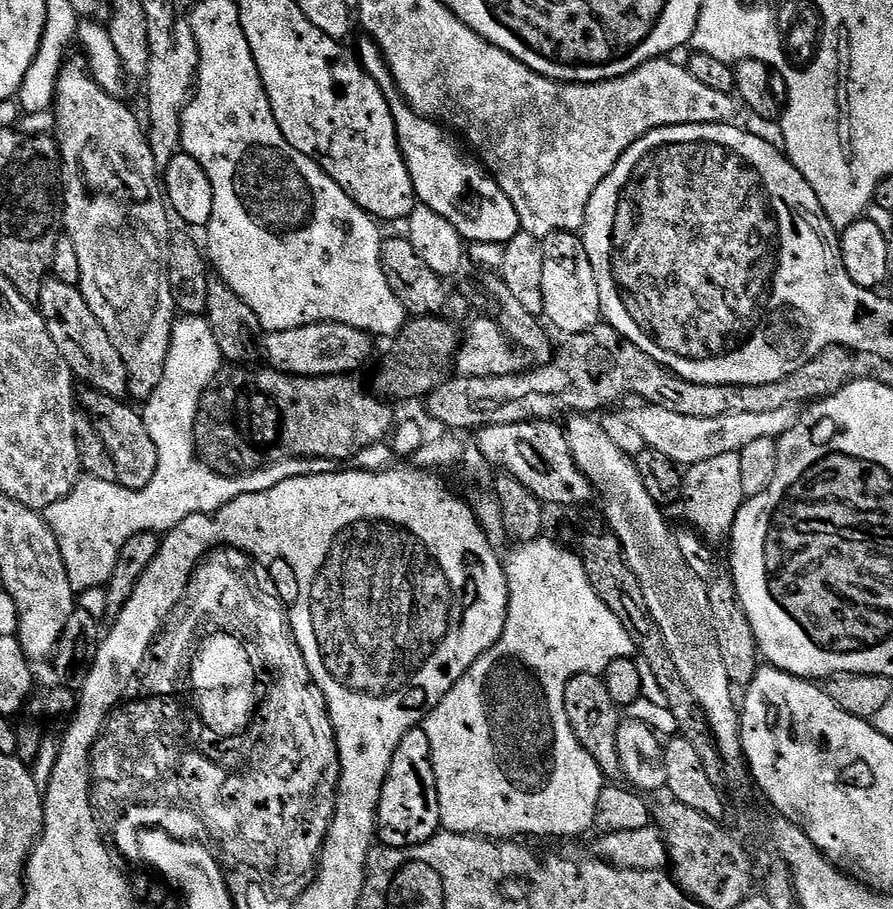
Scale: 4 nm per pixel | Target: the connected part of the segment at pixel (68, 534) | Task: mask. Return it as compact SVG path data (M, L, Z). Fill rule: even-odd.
M181 315L179 319L180 321L176 324L176 340L169 342L168 357L162 360L164 373L154 390L154 394L143 405L142 415L146 426L150 430L150 438L154 438L154 450L160 448L160 440L168 440L168 444L180 444L180 448L188 448L188 452L158 452L158 470L152 479L152 483L156 487L156 493L148 496L148 500L144 500L144 496L132 496L134 490L124 488L118 482L102 482L98 478L88 476L81 479L76 486L76 491L68 499L63 500L61 504L55 504L43 509L42 515L44 519L48 521L58 538L58 546L68 567L72 587L77 590L83 590L83 588L103 589L108 584L111 575L114 574L114 566L118 562L119 552L127 549L130 545L128 543L135 536L164 534L169 531L168 516L160 509L160 503L163 496L171 488L173 488L173 498L180 500L181 513L179 515L185 518L211 514L217 512L220 508L225 508L232 500L236 500L240 496L270 490L281 480L293 479L294 471L292 472L292 468L300 468L296 470L332 470L337 467L338 462L334 459L292 457L284 459L282 464L274 464L255 474L245 474L237 478L235 476L220 476L213 468L208 467L203 460L199 459L196 447L196 423L193 420L188 420L188 416L192 416L192 412L195 414L200 413L200 401L204 399L204 393L208 391L213 381L221 375L222 367L220 368L220 364L222 365L222 357L218 342L214 338L211 328L208 327L208 321L204 316ZM160 416L172 416L172 420L164 420L164 424L184 424L184 432L176 432L176 436L172 436L172 432L164 432L164 436L160 436L160 432L156 432L156 428L160 428Z

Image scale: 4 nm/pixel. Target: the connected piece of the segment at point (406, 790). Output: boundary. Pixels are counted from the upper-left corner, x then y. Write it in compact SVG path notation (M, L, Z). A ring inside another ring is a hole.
M423 727L411 728L406 733L396 748L396 756L387 765L378 801L378 824L381 829L385 828L384 836L392 848L424 844L441 831L440 803L430 738L426 738Z

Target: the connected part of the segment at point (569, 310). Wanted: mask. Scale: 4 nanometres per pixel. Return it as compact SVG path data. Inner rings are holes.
M559 232L546 235L541 239L542 244L542 296L545 321L560 330L565 337L574 334L589 333L602 322L601 294L598 293L597 278L594 268L586 254L583 239L572 232Z

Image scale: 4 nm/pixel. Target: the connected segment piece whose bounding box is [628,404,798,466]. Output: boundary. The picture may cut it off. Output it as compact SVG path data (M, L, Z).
M644 404L636 406L628 416L628 424L641 436L643 443L653 452L665 456L681 466L701 466L706 459L731 452L741 453L759 440L776 440L786 435L796 424L796 408L774 410L772 414L730 414L722 418L689 418L675 410Z

